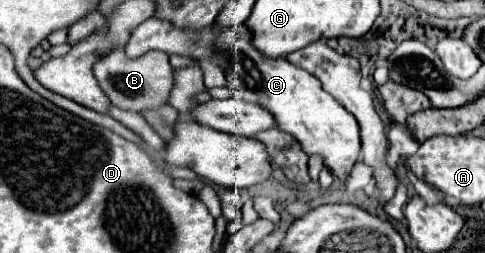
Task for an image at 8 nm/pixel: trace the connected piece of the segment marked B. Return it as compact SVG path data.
M121 48L113 50L103 60L99 60L93 72L95 72L95 78L99 80L101 90L109 96L113 106L121 110L137 112L137 114L141 114L143 110L159 108L161 104L167 104L169 92L173 88L173 74L175 74L173 66L169 64L169 56L165 56L165 52L147 52L145 56L131 60L125 56Z

